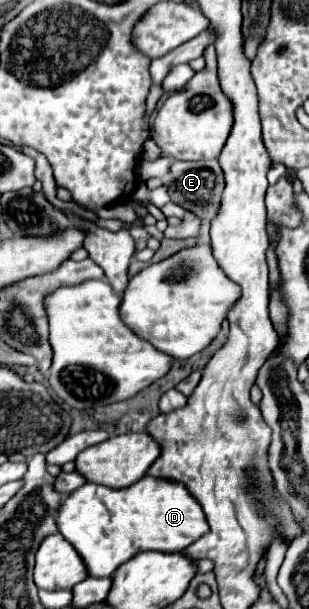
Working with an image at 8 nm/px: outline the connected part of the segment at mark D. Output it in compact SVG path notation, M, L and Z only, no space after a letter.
M153 476L121 490L87 482L61 502L57 528L75 546L93 578L109 578L137 552L181 552L209 530L205 512L181 482Z

